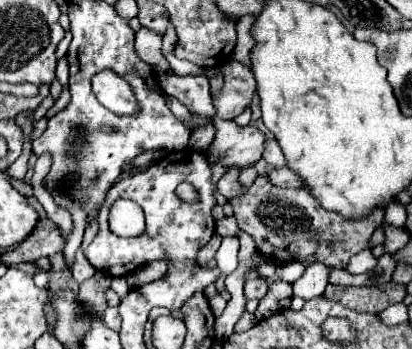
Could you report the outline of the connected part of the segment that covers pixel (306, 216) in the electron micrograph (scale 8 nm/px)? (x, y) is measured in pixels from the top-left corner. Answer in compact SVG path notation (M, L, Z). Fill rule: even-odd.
M258 175L248 191L242 197L230 199L230 203L238 227L252 235L256 247L278 265L314 257L316 261L322 261L330 267L346 267L350 257L370 247L374 229L384 221L384 209L380 207L362 219L342 219L342 215L336 215L336 211L326 211L320 207L318 199L312 195L312 191L308 191L308 187L274 187L266 175ZM312 231L320 231L320 237L312 239Z

